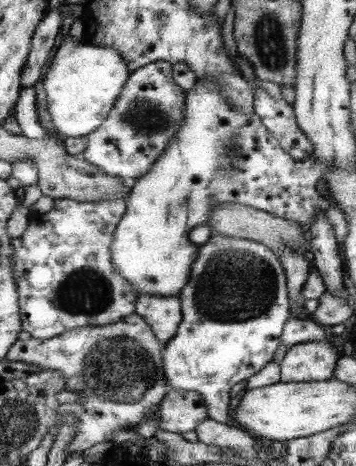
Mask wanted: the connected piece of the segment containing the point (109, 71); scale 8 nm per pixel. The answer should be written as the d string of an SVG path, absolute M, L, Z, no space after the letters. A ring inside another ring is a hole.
M70 34L66 36L43 80L47 111L52 117L56 136L64 139L78 138L94 132L114 108L130 75L126 60L118 50L98 47L84 40L74 40Z

